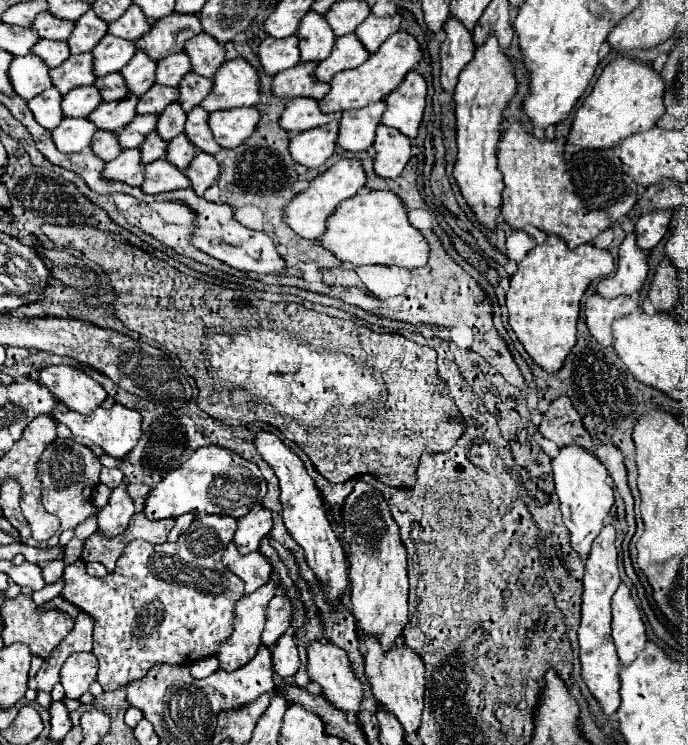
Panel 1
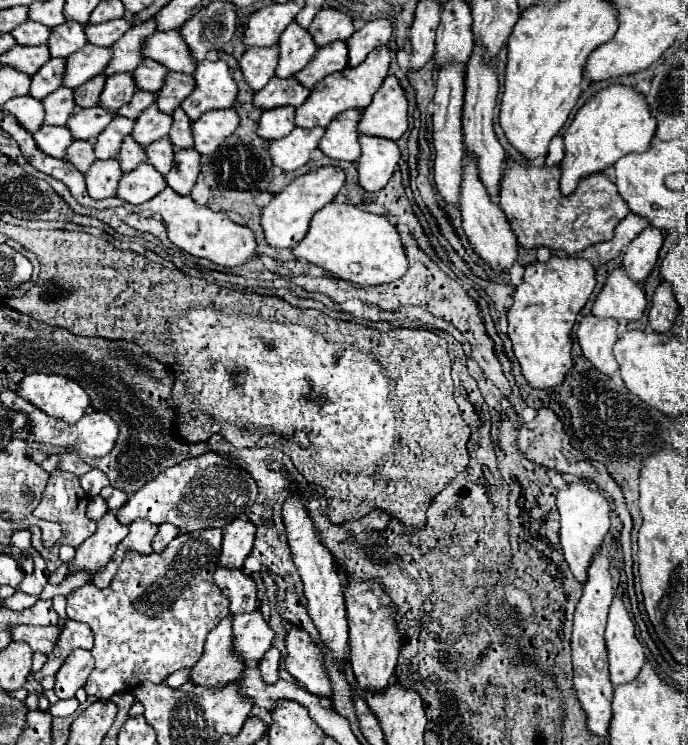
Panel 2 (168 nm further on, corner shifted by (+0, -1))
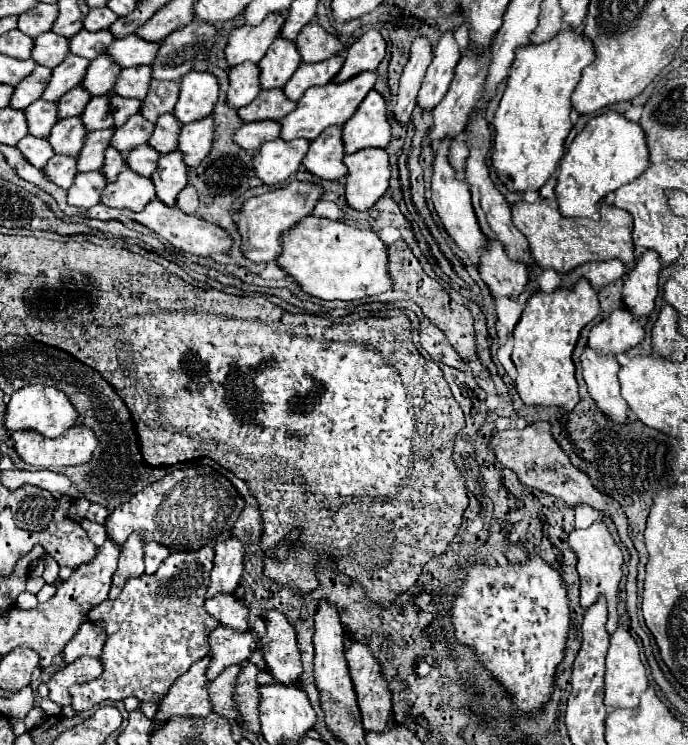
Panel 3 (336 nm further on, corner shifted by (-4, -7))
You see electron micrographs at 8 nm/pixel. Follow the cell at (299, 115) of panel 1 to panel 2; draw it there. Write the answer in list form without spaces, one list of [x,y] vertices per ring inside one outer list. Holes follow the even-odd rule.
[[[279,107],[271,111],[263,111],[259,121],[259,135],[275,141],[289,135],[295,129],[295,107]]]

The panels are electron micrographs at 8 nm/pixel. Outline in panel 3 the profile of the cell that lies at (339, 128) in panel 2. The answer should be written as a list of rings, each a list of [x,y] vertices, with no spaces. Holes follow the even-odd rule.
[[[327,127],[319,139],[309,141],[309,151],[303,159],[303,169],[323,181],[339,181],[347,175],[343,167],[343,141],[341,127]]]

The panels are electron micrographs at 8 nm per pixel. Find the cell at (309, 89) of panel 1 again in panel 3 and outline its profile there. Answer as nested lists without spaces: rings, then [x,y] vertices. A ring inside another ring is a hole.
[[[271,89],[271,91],[261,91],[249,105],[237,109],[239,119],[243,121],[279,121],[283,115],[289,115],[295,109],[293,101],[287,101],[281,89]]]

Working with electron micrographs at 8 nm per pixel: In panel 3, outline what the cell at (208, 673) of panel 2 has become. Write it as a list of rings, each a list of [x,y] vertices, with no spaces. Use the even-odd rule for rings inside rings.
[[[209,657],[193,663],[187,673],[183,673],[163,697],[159,711],[153,719],[153,729],[167,723],[171,717],[207,717],[211,713],[211,703],[207,703],[207,663]]]

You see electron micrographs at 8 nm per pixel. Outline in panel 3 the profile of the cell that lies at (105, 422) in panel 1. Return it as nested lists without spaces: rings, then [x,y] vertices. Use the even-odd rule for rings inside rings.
[[[73,425],[55,439],[43,439],[33,431],[17,431],[11,439],[15,441],[13,447],[19,459],[33,469],[81,465],[91,459],[91,453],[97,447],[93,431],[81,425]]]

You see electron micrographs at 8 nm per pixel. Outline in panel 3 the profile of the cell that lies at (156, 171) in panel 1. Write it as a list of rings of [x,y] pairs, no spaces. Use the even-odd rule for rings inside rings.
[[[127,169],[117,175],[117,181],[107,183],[101,191],[101,203],[129,211],[143,211],[151,199],[155,199],[155,187],[151,179],[135,175]]]

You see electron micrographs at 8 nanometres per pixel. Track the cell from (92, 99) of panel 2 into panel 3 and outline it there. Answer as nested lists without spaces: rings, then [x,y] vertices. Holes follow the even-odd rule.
[[[75,87],[71,91],[67,91],[67,95],[63,95],[57,101],[57,117],[65,119],[65,117],[77,117],[85,103],[91,99],[91,95],[87,95],[87,91],[83,91],[81,87]]]

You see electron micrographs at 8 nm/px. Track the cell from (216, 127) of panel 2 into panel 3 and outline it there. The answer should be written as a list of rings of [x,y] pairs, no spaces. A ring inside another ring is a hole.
[[[211,117],[181,125],[177,151],[181,151],[181,155],[185,155],[183,163],[189,169],[197,167],[203,161],[203,157],[207,155],[207,151],[211,151],[211,127],[215,127]]]

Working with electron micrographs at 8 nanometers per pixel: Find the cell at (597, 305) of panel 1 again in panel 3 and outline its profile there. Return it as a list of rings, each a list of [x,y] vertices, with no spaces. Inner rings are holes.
[[[585,347],[581,355],[581,365],[583,365],[583,379],[597,409],[605,417],[609,417],[611,423],[627,425],[629,423],[627,403],[623,403],[623,397],[619,393],[617,359],[607,355],[595,355],[595,351]]]

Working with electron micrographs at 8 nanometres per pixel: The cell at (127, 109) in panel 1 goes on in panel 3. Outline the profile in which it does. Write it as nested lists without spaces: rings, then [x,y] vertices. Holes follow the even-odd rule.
[[[79,117],[59,119],[55,127],[51,129],[47,141],[51,143],[55,155],[71,155],[75,157],[79,147],[83,147],[83,139],[87,133],[83,133],[83,127],[79,123]]]

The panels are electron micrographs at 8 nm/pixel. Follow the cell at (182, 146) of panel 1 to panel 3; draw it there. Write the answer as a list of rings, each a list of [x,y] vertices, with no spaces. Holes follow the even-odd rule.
[[[139,145],[139,147],[133,147],[125,155],[125,165],[139,175],[151,177],[151,171],[155,171],[155,159],[157,157],[159,157],[157,151],[151,151],[151,147],[147,147],[147,145]]]

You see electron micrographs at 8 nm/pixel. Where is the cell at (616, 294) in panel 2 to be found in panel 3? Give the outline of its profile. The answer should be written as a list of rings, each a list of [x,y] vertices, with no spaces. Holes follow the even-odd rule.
[[[617,309],[605,321],[589,333],[589,347],[601,355],[613,355],[629,351],[631,347],[639,345],[645,337],[645,329],[639,319],[631,315],[631,311]]]

